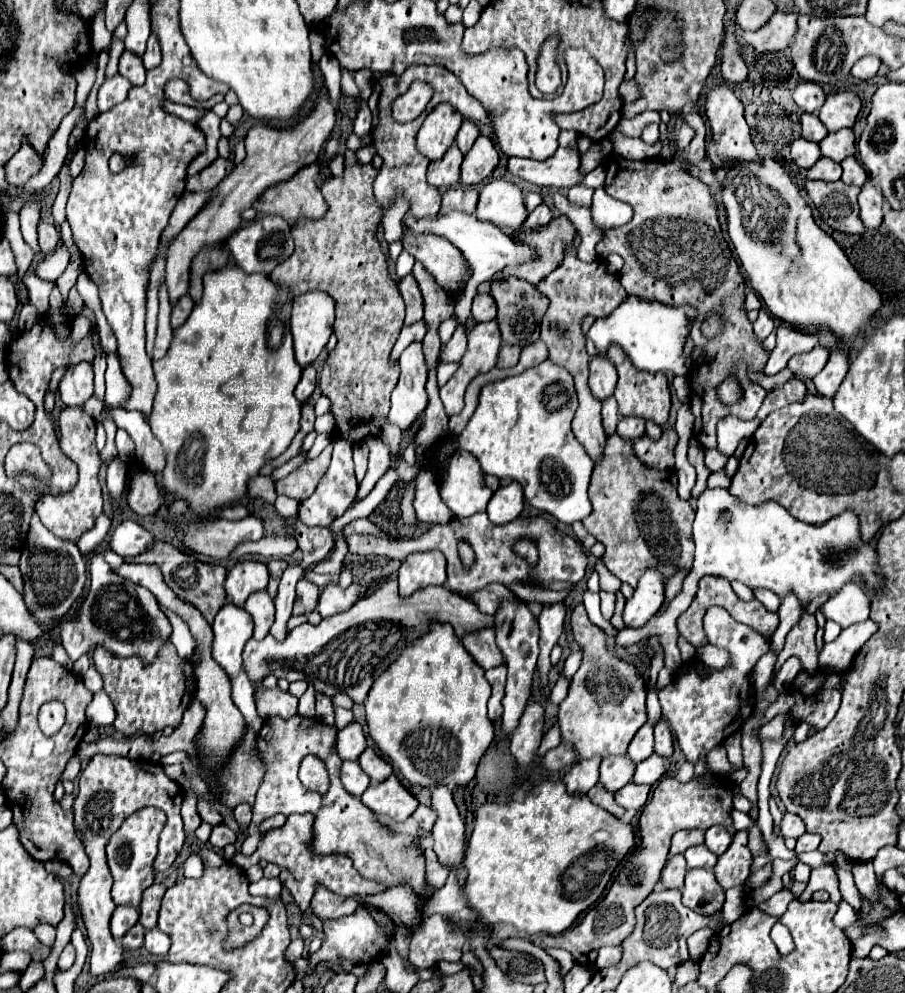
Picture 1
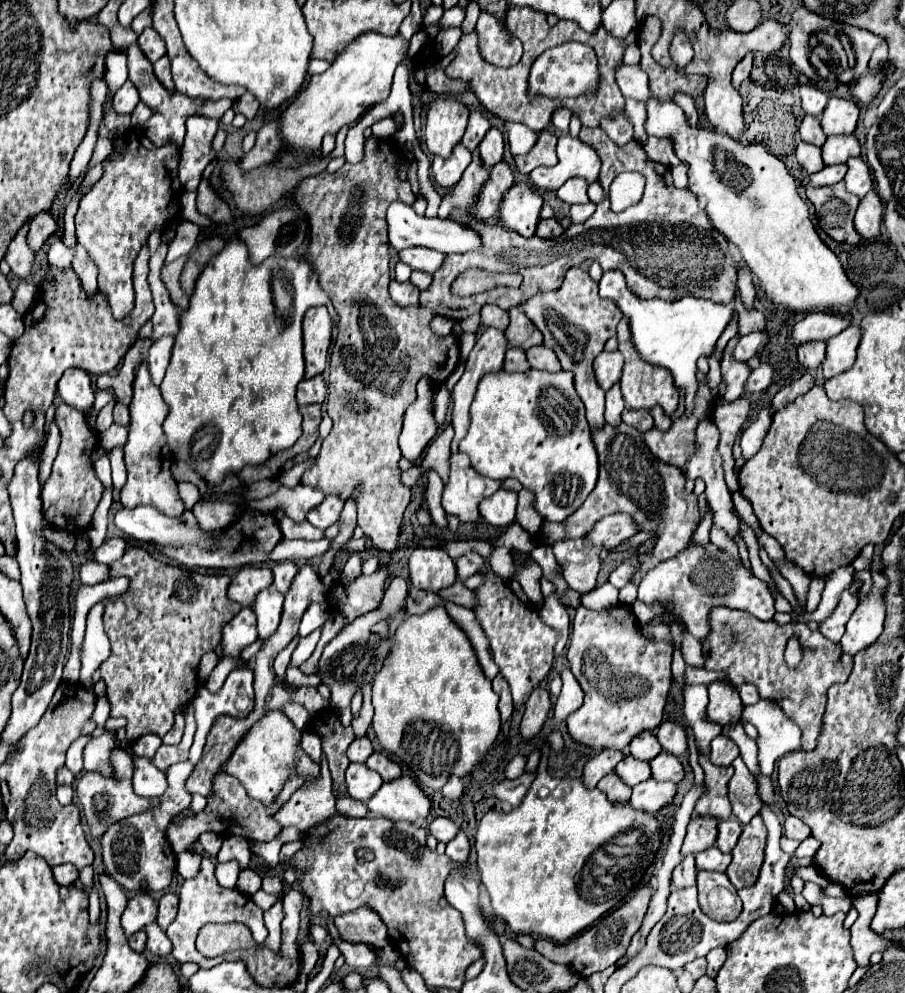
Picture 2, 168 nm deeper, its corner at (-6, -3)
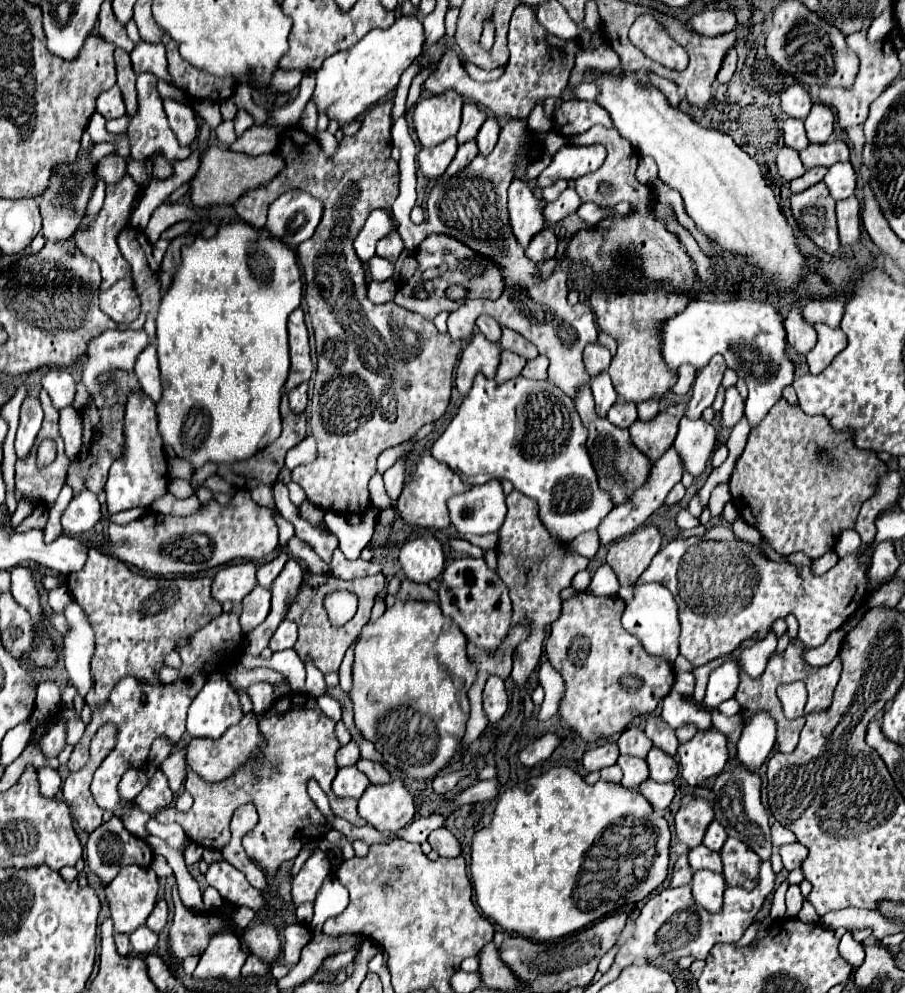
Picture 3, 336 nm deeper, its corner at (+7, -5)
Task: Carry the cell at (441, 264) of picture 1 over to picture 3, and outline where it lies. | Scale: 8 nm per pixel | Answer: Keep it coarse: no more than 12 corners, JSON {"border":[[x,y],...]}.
{"border":[[397,231],[379,239],[377,255],[393,263],[403,251]]}

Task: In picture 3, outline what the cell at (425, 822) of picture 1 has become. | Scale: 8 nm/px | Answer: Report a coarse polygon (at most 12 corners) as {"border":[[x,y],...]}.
{"border":[[435,829],[429,843],[439,857],[459,857],[459,841],[447,829]]}

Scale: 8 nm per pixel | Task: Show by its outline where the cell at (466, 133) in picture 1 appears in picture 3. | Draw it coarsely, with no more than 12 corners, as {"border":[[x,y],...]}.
{"border":[[475,103],[463,105],[457,141],[473,139],[487,113]]}

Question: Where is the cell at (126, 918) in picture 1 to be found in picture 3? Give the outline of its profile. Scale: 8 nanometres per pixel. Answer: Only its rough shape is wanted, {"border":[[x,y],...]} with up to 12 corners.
{"border":[[123,867],[105,887],[115,931],[129,935],[155,907],[151,867]]}

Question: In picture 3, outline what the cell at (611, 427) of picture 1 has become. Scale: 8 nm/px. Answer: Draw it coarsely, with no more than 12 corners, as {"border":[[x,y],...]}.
{"border":[[609,373],[591,379],[597,415],[605,417],[617,399]]}

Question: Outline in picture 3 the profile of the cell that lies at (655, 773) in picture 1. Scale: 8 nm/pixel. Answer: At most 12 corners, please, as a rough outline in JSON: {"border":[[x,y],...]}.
{"border":[[657,747],[647,763],[653,781],[669,783],[677,777],[677,761]]}

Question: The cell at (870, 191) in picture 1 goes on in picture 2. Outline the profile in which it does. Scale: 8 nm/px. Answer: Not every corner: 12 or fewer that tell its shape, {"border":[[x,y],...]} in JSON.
{"border":[[868,193],[856,211],[854,227],[864,239],[880,235],[882,201]]}

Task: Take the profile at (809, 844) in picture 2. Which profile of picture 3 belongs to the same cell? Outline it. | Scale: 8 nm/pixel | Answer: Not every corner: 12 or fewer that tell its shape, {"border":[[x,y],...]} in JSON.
{"border":[[801,843],[779,847],[783,867],[793,871],[807,857]]}

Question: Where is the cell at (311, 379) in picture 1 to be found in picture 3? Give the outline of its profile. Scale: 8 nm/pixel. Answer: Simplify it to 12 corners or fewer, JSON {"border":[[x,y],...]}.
{"border":[[307,383],[289,391],[289,407],[303,413],[307,407]]}

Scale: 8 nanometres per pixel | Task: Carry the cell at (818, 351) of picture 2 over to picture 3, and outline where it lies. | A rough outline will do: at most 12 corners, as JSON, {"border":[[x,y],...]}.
{"border":[[801,309],[785,317],[789,345],[805,355],[817,333],[807,325]]}

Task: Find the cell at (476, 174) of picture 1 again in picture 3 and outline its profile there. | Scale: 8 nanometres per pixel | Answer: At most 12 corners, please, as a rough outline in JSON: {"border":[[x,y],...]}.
{"border":[[487,117],[477,133],[481,155],[489,155],[499,139],[501,123]]}

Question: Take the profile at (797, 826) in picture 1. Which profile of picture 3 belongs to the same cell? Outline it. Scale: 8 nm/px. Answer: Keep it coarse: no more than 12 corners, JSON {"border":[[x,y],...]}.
{"border":[[779,823],[771,825],[773,845],[781,847],[785,843],[795,843],[789,829]]}

